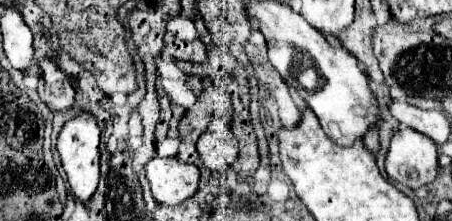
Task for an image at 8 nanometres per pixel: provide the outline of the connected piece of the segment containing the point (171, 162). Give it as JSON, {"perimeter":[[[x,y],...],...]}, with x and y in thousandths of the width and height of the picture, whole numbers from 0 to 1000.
{"perimeter":[[[343,710],[321,747],[321,774],[338,891],[356,928],[400,928],[440,837],[440,765],[423,738],[396,729],[392,710]]]}

